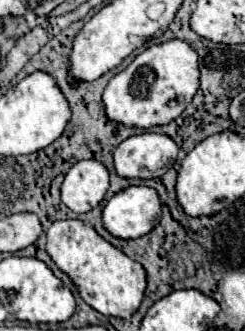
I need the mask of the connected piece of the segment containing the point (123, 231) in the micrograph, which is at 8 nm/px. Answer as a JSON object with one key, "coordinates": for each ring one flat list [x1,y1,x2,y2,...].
{"coordinates":[[129,186,107,200,103,208,105,230,121,240,149,234,161,218,161,202,153,188]]}

